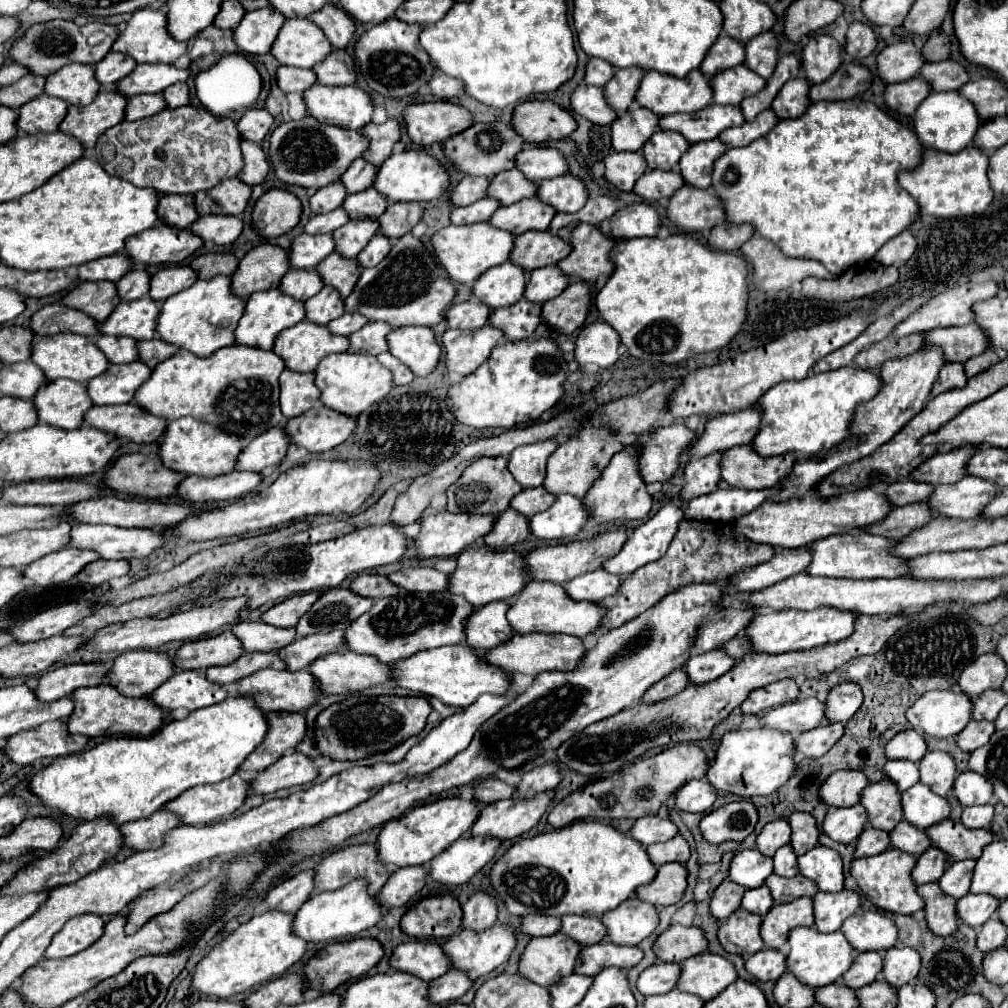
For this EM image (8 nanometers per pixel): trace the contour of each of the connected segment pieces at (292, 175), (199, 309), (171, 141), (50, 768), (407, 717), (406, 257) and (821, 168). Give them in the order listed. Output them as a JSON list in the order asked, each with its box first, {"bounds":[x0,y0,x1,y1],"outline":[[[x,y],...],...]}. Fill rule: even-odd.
[{"bounds":[268,116,378,194],"outline":[[[306,116],[304,120],[298,120],[298,122],[280,124],[270,136],[268,154],[270,154],[270,162],[274,166],[276,176],[286,184],[318,190],[342,178],[348,192],[354,194],[354,192],[362,192],[370,188],[374,184],[374,174],[378,174],[378,166],[360,158],[366,146],[368,146],[368,138],[360,134],[358,130],[342,130],[340,126],[330,126],[324,122],[318,122],[312,116]]]},{"bounds":[158,274,246,356],"outline":[[[218,274],[208,282],[196,280],[190,288],[178,292],[176,296],[170,296],[164,302],[158,318],[158,334],[166,342],[186,348],[196,356],[210,356],[218,348],[234,344],[234,330],[244,314],[246,300],[232,294],[230,284],[232,284],[232,276]]]},{"bounds":[96,106,244,194],"outline":[[[182,106],[182,108],[166,108],[160,114],[154,114],[136,122],[120,122],[106,130],[96,142],[96,160],[110,176],[118,176],[134,186],[148,186],[160,194],[196,194],[200,190],[210,190],[226,178],[238,176],[244,166],[242,150],[240,150],[240,132],[232,118],[218,118],[204,108]],[[146,132],[146,138],[140,136]]]},{"bounds":[28,696,268,824],"outline":[[[228,696],[224,702],[194,710],[184,720],[172,720],[156,730],[150,738],[146,736],[120,736],[108,738],[102,744],[84,750],[80,754],[70,754],[52,760],[46,768],[36,772],[28,782],[30,794],[40,798],[42,806],[54,816],[68,816],[74,820],[90,822],[96,818],[108,818],[112,824],[122,824],[130,820],[148,818],[160,810],[166,802],[174,800],[184,790],[198,784],[214,784],[230,778],[246,756],[264,740],[268,730],[266,714],[260,712],[254,702],[246,696]]]},{"bounds":[312,694,430,760],"outline":[[[352,694],[342,702],[334,702],[316,718],[312,744],[332,760],[362,760],[378,752],[392,750],[426,726],[430,704],[420,696],[366,696]]]},{"bounds":[346,234,456,326],"outline":[[[414,234],[396,238],[390,254],[374,268],[364,268],[354,292],[346,298],[346,312],[360,312],[368,320],[400,326],[436,326],[446,318],[446,310],[456,296],[456,286],[434,254]]]},{"bounds":[710,100,924,274],"outline":[[[866,100],[814,102],[814,104],[810,104],[810,108],[800,118],[780,120],[780,124],[770,134],[754,140],[752,144],[748,144],[744,148],[730,148],[724,156],[720,156],[716,160],[716,164],[714,164],[710,192],[718,194],[724,200],[724,204],[726,204],[726,216],[728,216],[730,222],[752,224],[760,236],[776,242],[786,256],[820,260],[828,268],[828,272],[840,274],[842,270],[846,270],[848,266],[852,266],[856,262],[872,260],[874,254],[888,240],[892,240],[894,236],[898,236],[902,230],[906,230],[910,224],[914,224],[920,218],[920,206],[918,206],[918,202],[914,202],[914,198],[904,188],[900,188],[898,174],[906,172],[906,170],[914,170],[918,164],[922,164],[922,154],[924,154],[924,146],[922,146],[922,142],[918,142],[918,136],[914,134],[914,128],[908,126],[908,124],[898,122],[888,112],[884,112],[882,108],[878,108],[874,102],[866,102]]]}]

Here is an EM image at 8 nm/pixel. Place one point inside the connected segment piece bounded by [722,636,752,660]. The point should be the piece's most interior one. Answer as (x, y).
(738, 646)

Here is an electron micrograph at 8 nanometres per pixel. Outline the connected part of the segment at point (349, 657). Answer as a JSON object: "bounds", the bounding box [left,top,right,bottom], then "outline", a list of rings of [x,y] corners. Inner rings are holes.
{"bounds":[310,650,388,694],"outline":[[[350,650],[334,652],[322,658],[316,658],[314,664],[310,664],[310,674],[314,674],[314,680],[318,682],[318,688],[322,694],[348,694],[348,692],[360,692],[374,684],[384,684],[388,680],[388,666],[376,662],[372,656],[360,656]]]}

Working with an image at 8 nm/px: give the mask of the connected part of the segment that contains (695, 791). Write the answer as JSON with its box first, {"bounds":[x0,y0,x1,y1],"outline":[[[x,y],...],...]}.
{"bounds":[676,780,718,812],"outline":[[[690,780],[676,792],[676,808],[686,812],[706,812],[716,802],[718,792],[706,780]]]}

